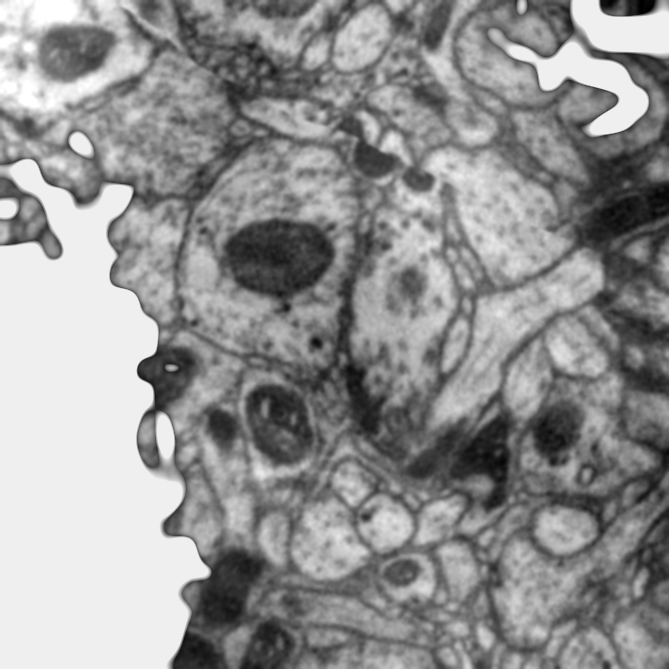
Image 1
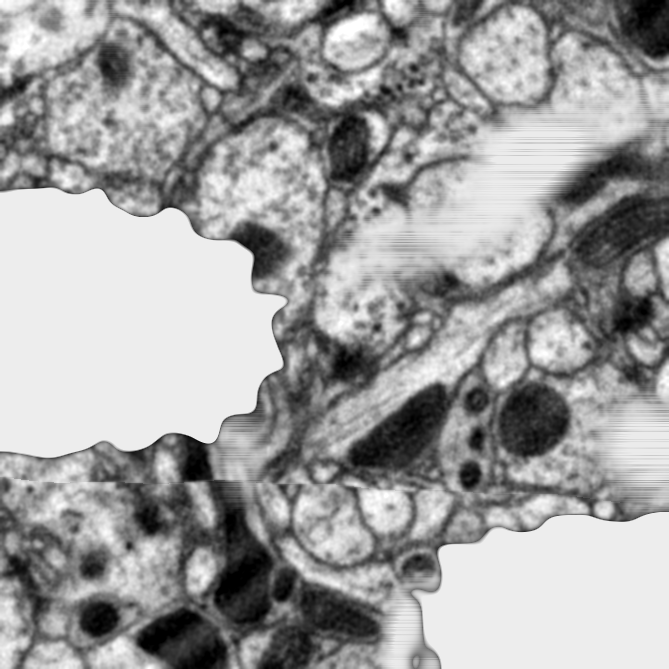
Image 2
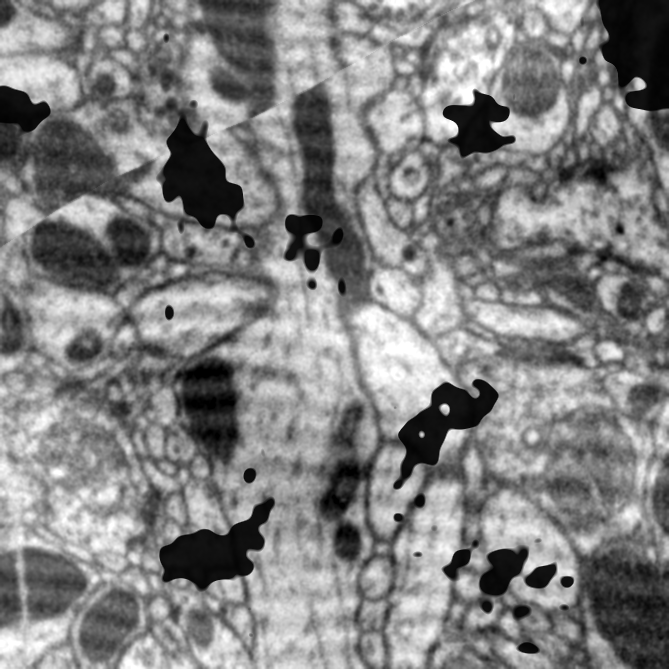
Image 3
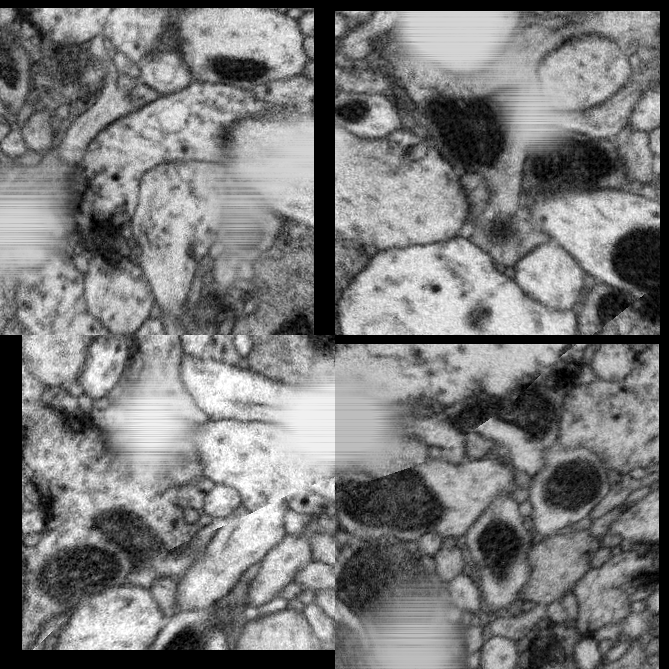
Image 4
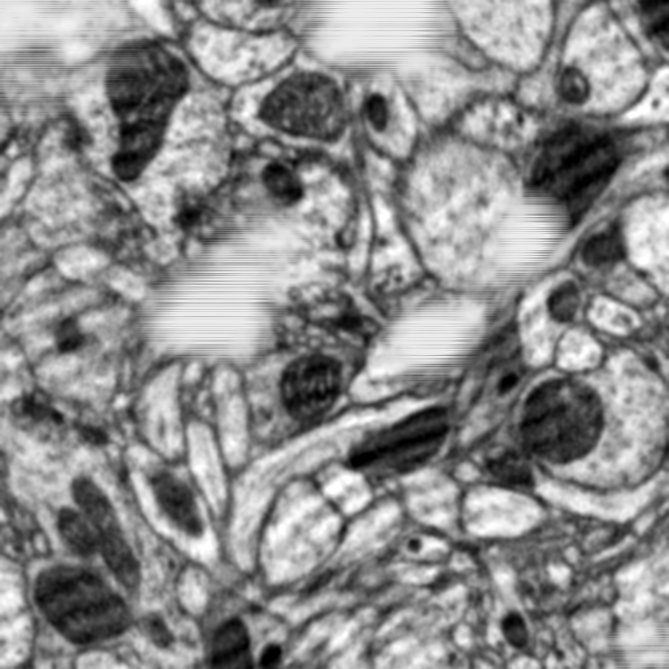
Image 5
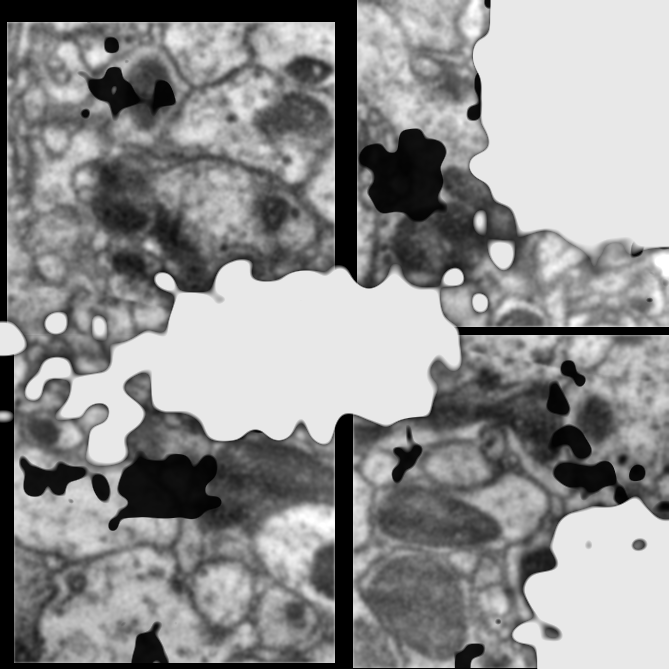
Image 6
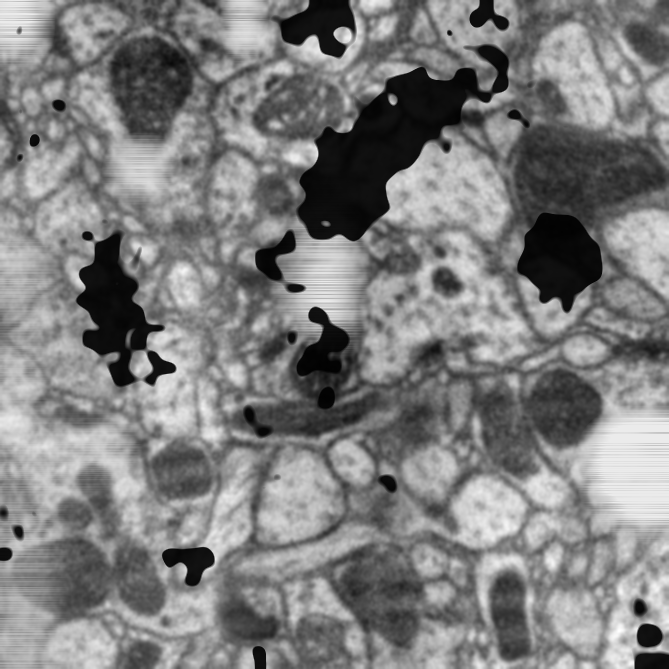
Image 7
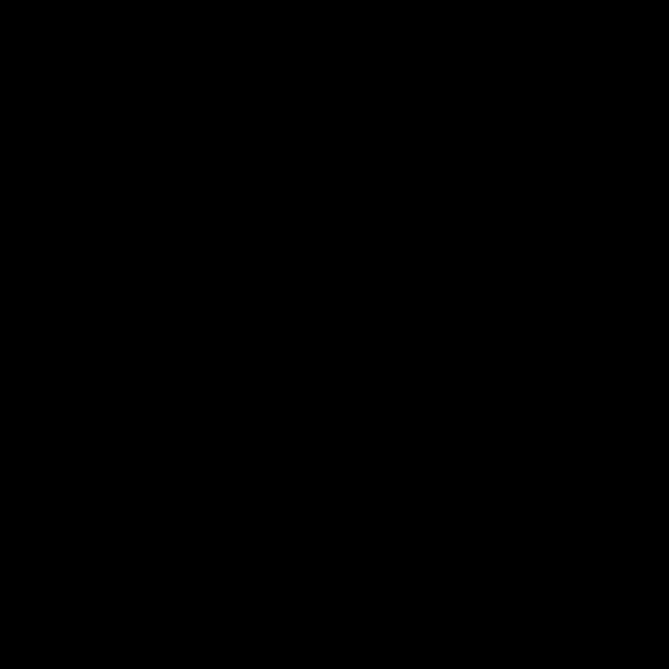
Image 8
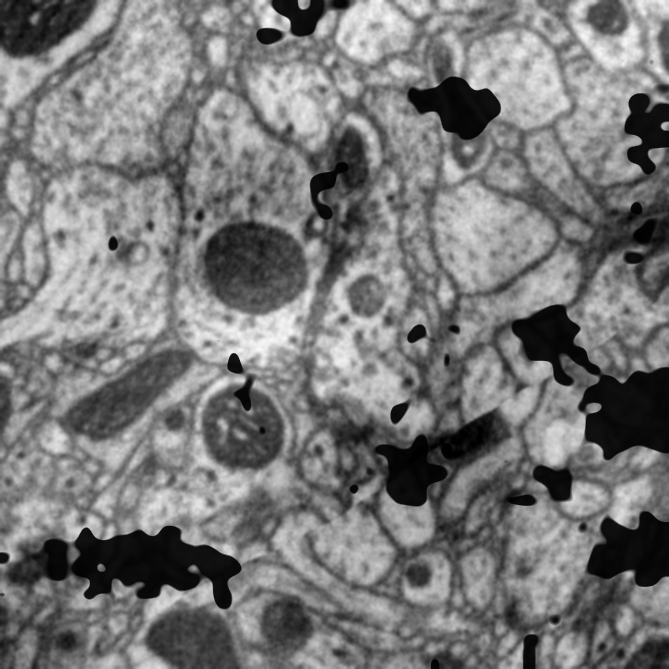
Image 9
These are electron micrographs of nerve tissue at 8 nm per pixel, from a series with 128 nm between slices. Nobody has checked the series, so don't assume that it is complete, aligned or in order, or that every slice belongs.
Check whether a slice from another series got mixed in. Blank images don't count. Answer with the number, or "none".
3

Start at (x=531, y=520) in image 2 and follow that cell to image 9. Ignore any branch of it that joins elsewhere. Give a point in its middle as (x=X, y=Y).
(x=583, y=499)

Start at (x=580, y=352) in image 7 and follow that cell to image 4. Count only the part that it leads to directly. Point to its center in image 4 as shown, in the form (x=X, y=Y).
(x=614, y=361)

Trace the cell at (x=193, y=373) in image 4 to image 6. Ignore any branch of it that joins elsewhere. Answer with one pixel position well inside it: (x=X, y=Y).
(x=530, y=414)

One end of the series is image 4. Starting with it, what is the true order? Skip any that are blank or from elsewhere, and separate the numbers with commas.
4, 6, 7, 5, 2, 1, 9

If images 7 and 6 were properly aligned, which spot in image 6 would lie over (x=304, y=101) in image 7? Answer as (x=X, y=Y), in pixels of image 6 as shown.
(x=296, y=110)

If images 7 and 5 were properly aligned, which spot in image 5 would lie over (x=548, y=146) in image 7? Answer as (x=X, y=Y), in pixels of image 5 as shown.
(x=563, y=132)

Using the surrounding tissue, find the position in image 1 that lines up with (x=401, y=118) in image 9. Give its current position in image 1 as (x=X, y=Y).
(x=398, y=109)

